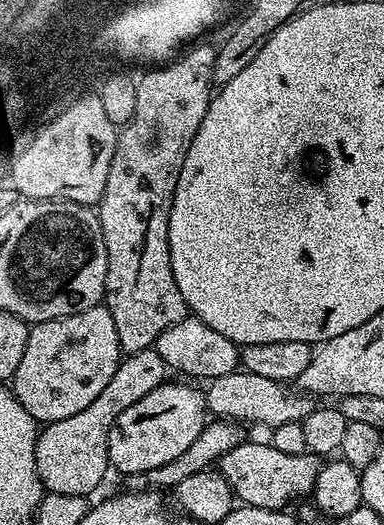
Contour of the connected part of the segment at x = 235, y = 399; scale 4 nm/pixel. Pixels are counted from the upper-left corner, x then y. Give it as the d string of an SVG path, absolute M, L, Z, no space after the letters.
M235 371L220 375L209 382L210 390L205 390L206 408L215 418L224 421L263 421L271 430L289 421L302 421L316 407L315 398L301 392L290 393L289 384L263 379L245 371Z

